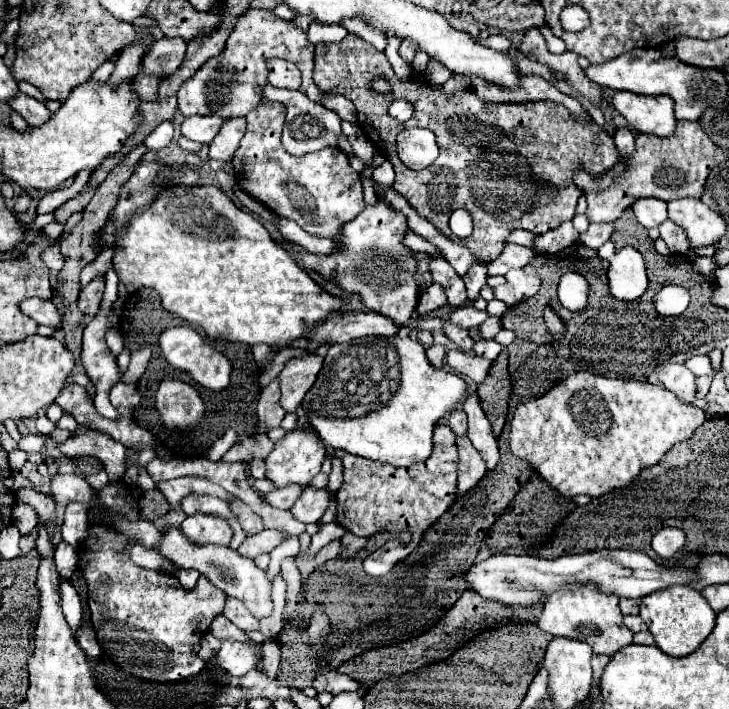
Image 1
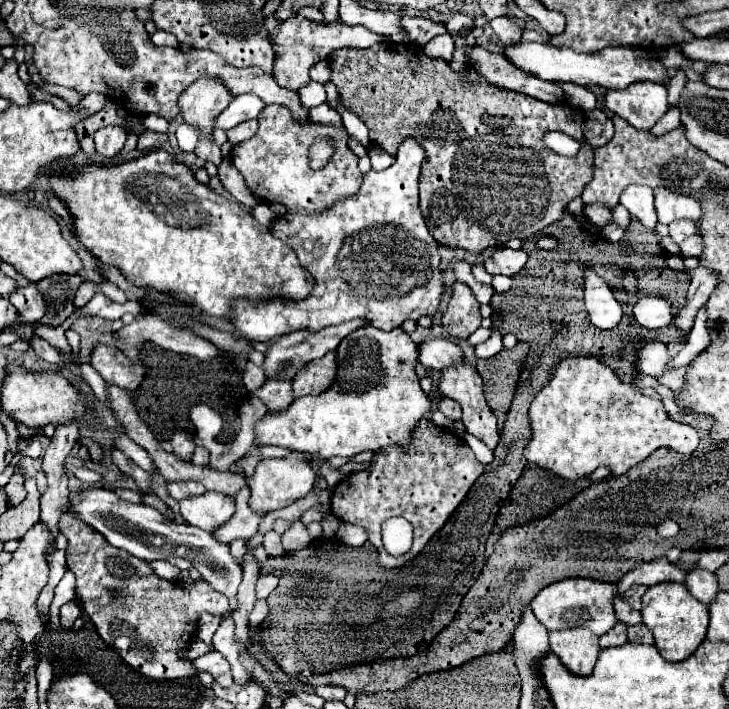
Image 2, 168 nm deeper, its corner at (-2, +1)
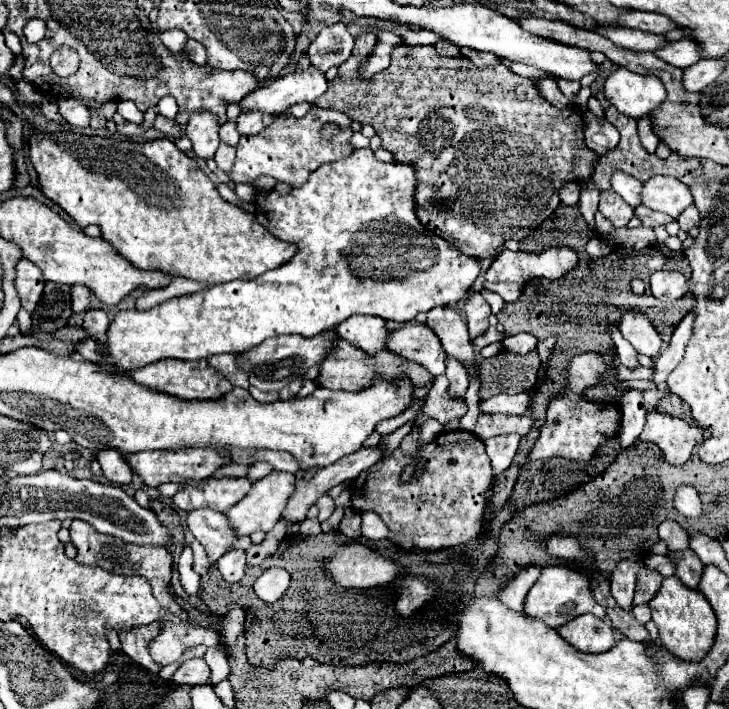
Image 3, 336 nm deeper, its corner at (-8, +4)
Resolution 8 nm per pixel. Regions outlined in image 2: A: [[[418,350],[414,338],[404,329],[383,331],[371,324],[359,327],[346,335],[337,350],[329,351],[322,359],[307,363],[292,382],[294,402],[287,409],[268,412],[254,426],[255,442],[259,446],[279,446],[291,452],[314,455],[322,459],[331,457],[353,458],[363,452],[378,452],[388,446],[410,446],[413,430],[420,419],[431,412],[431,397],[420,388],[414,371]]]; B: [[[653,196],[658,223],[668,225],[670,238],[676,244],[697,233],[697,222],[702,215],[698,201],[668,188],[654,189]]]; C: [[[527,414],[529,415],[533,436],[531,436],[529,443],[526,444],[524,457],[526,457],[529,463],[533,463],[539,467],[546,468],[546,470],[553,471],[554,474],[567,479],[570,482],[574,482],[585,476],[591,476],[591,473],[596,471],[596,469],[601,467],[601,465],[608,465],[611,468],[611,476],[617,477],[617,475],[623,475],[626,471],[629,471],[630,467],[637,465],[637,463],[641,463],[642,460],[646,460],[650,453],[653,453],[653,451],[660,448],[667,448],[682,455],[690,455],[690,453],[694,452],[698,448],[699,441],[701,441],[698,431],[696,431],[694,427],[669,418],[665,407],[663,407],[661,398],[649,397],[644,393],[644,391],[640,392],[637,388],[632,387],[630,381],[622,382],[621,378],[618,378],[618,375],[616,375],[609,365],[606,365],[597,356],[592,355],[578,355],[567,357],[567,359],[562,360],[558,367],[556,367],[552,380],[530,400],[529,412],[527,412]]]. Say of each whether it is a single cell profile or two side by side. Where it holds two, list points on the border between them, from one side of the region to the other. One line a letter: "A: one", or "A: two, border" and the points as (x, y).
A: two, border (337, 350), (336, 377), (329, 388), (320, 394), (303, 395), (295, 398)
B: two, border (696, 222), (690, 218), (679, 218), (668, 225)
C: one

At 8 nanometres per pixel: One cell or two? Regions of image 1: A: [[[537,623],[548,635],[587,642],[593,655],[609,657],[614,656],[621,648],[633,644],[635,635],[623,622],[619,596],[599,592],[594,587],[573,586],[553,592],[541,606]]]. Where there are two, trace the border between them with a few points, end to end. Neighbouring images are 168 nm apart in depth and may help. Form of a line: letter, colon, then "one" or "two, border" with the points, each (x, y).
A: one

